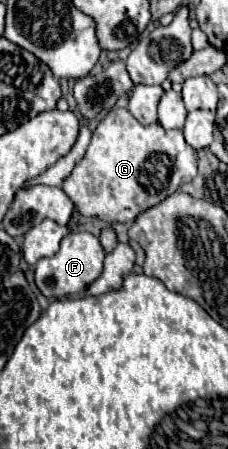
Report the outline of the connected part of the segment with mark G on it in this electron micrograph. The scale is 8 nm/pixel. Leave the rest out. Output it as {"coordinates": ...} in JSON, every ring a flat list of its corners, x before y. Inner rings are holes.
{"coordinates":[[111,109,107,117,93,131,91,145,85,157,77,163,73,173,63,181,63,191,75,203,75,209,85,217,99,217,107,223,133,223,141,211,155,207,173,195,183,183,197,175,195,149,185,143,181,129,165,131,159,123,141,125,127,109]]}

